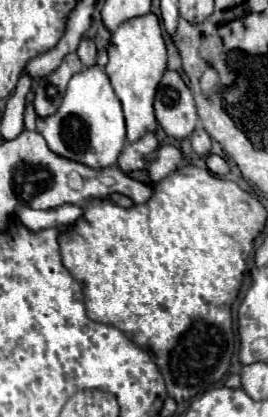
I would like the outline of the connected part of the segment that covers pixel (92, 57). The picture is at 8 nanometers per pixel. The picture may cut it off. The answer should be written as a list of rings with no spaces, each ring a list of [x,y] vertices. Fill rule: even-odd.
[[[84,38],[84,40],[80,42],[76,54],[80,56],[80,60],[82,60],[82,64],[84,64],[86,68],[90,68],[90,66],[96,64],[96,46],[94,46],[94,42],[92,42],[90,38]]]

